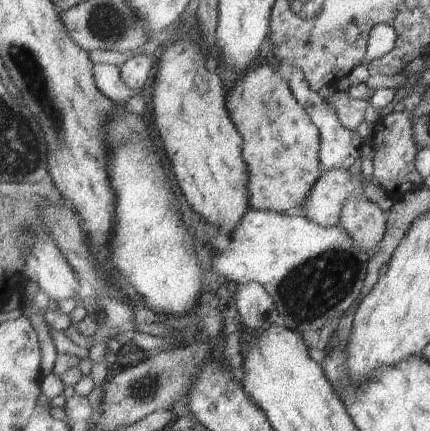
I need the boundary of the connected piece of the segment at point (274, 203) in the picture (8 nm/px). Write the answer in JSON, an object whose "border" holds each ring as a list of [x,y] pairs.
{"border":[[[268,62],[240,74],[228,93],[232,121],[243,135],[243,155],[251,171],[251,208],[276,213],[302,210],[323,176],[319,126],[296,100],[289,83]]]}

